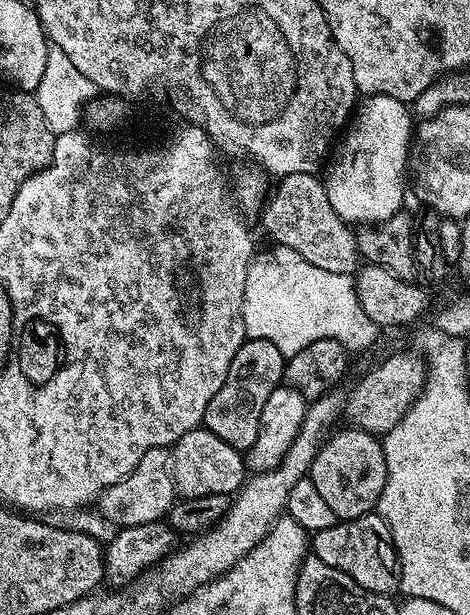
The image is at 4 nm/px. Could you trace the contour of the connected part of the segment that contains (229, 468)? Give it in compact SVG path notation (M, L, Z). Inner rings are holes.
M197 428L186 432L171 447L172 479L180 498L197 498L211 494L235 495L246 481L246 458L226 440L218 440L214 432Z

